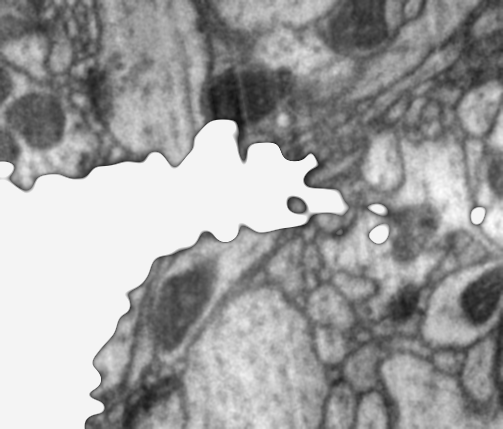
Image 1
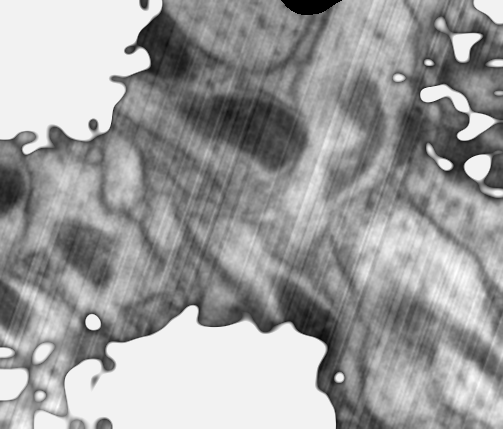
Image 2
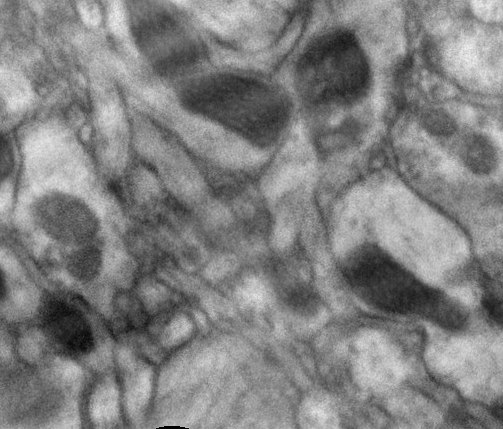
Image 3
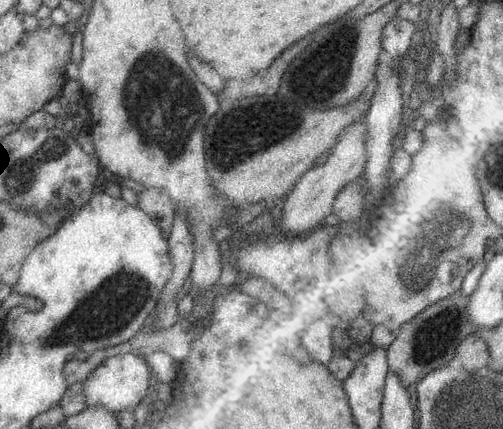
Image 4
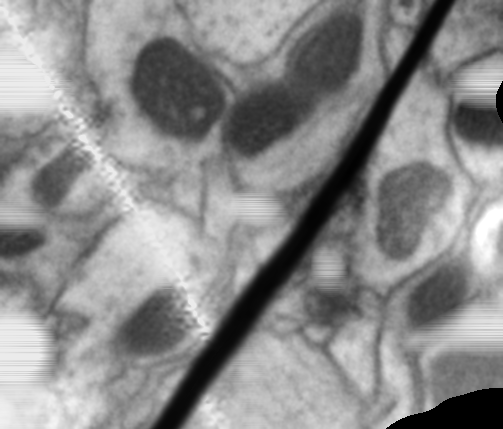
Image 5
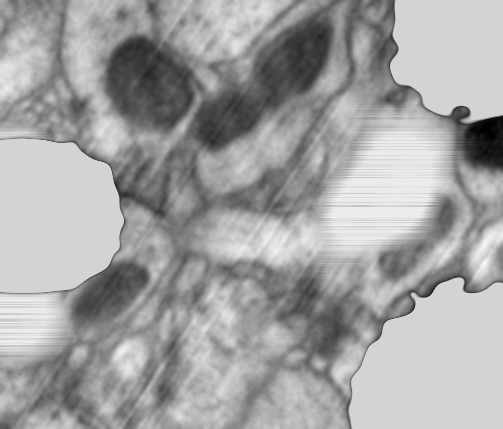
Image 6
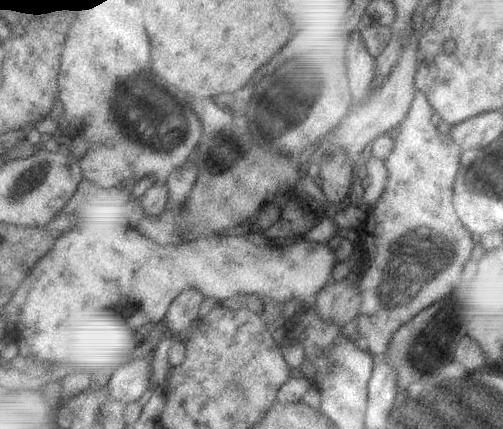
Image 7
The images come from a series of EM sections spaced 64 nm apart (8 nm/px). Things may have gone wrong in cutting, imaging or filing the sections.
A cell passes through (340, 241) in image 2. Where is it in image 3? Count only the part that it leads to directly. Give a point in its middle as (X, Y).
(334, 179)

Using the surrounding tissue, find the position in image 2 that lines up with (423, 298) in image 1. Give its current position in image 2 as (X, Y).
(76, 321)

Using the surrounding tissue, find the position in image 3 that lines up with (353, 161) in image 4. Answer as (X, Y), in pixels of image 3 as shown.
(135, 134)

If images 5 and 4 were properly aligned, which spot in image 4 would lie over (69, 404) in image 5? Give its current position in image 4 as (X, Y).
(22, 387)

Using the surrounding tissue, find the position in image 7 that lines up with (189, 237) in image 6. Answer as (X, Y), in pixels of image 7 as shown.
(185, 268)

